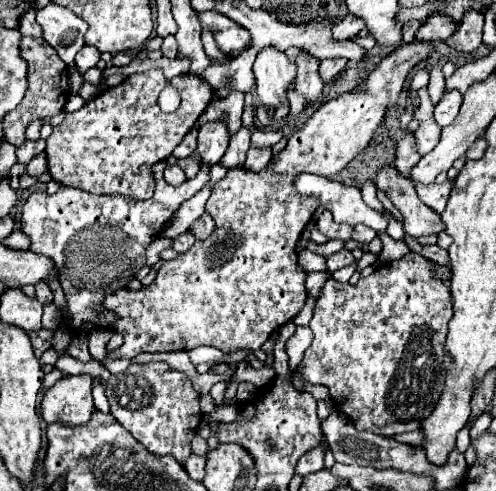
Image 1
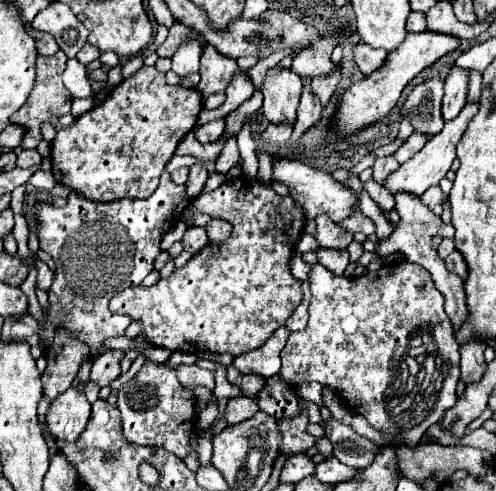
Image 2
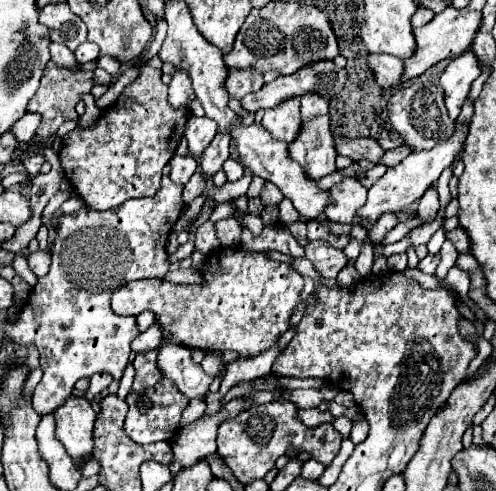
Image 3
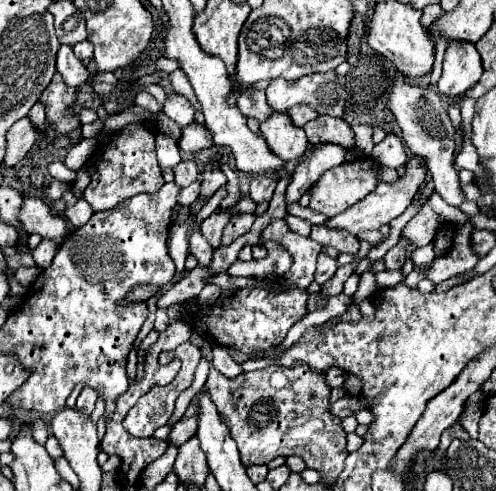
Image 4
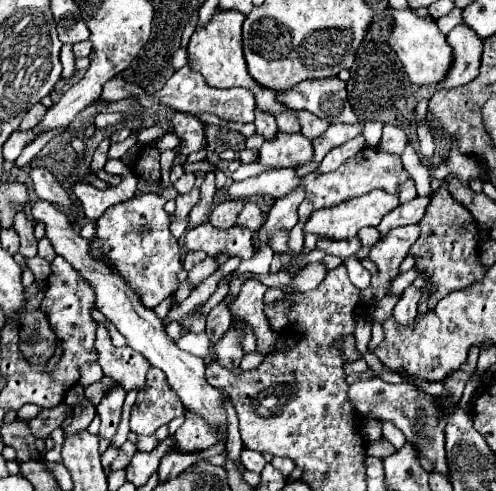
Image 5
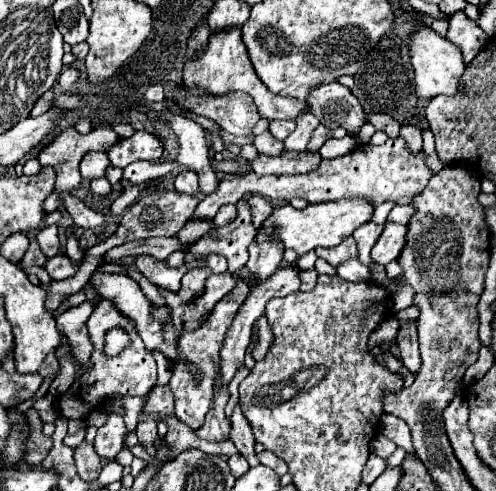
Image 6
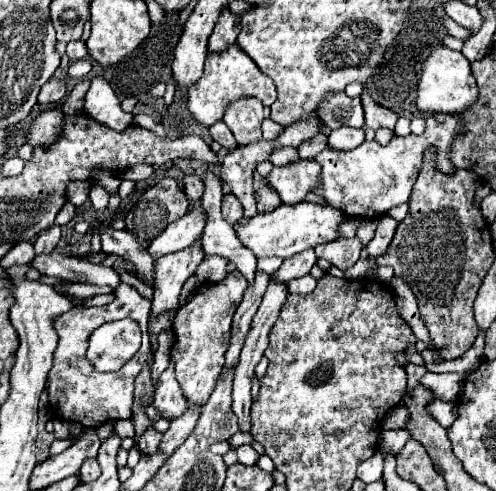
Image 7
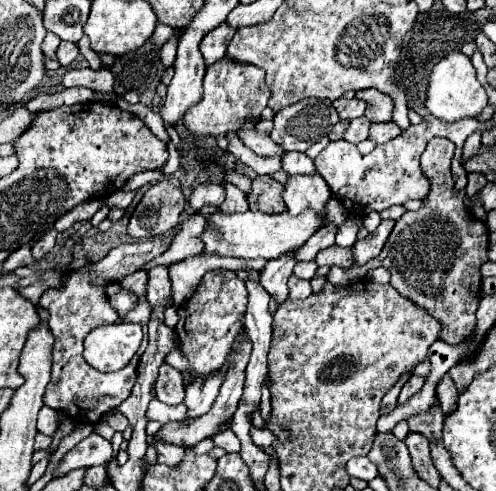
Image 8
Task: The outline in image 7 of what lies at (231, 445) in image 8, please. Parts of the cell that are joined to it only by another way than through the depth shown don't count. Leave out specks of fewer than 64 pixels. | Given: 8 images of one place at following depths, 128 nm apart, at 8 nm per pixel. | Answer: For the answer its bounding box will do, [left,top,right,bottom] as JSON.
[236,446,260,466]

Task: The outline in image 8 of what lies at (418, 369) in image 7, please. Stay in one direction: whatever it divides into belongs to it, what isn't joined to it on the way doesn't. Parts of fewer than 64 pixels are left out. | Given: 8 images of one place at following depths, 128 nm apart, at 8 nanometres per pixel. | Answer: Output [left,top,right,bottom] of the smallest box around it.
[398,376,424,404]

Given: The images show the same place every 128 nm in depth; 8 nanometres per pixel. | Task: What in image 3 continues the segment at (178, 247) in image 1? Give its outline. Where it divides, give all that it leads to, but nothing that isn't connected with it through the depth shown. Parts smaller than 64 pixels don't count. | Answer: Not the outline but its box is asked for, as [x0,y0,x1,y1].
[196,220,220,254]

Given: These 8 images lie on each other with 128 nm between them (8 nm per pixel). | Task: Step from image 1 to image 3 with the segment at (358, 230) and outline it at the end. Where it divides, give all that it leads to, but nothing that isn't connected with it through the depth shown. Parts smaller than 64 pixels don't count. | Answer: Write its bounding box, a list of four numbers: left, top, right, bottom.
[324,176,368,228]

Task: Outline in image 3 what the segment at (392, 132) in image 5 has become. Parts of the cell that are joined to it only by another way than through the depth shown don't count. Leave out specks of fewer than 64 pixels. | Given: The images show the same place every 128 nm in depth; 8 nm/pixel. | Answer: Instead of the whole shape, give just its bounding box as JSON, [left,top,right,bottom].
[380,146,410,168]

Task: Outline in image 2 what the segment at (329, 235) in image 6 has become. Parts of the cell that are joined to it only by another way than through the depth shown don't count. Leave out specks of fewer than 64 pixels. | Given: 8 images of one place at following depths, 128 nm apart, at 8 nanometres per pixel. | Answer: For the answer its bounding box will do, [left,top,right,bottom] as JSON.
[384,104,478,196]

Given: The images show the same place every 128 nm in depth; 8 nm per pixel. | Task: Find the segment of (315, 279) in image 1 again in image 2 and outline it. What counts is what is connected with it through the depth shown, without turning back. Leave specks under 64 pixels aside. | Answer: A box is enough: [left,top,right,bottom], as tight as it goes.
[290,252,310,280]

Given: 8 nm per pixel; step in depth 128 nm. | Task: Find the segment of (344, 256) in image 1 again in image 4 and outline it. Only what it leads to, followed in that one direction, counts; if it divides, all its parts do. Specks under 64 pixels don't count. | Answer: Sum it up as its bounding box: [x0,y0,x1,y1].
[314,252,338,286]

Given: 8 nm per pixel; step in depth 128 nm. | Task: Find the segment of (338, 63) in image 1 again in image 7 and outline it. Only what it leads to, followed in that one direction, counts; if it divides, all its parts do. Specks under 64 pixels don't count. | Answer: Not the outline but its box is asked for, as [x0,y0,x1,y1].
[261,118,282,140]

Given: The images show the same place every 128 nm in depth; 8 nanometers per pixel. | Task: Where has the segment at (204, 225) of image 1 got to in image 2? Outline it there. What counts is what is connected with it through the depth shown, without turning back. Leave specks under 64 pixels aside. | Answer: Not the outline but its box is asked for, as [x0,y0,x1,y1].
[206,218,232,242]

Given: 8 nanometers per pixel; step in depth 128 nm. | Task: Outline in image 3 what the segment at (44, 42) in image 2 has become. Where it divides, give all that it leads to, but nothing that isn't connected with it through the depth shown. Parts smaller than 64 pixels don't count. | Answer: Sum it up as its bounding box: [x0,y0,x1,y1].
[50,44,78,70]

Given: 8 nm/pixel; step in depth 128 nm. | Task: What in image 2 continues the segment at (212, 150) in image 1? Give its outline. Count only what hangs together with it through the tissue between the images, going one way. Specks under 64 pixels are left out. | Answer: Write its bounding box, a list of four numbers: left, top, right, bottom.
[194,120,224,144]

